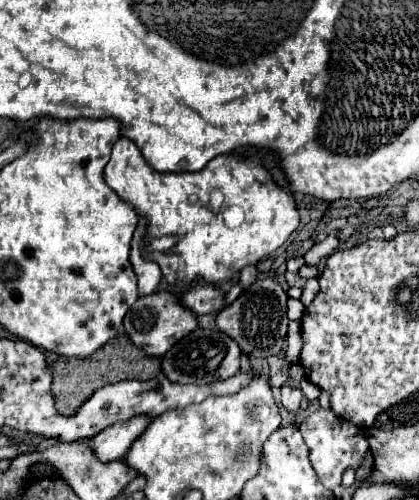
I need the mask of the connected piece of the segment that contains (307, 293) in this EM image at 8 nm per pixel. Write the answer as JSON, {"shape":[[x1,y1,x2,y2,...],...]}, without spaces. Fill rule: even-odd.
{"shape":[[309,278,309,280,305,282,305,286,303,286,303,294,301,294,299,300,301,300,305,306,309,306,317,294,319,294,319,282,317,282,317,278]]}

